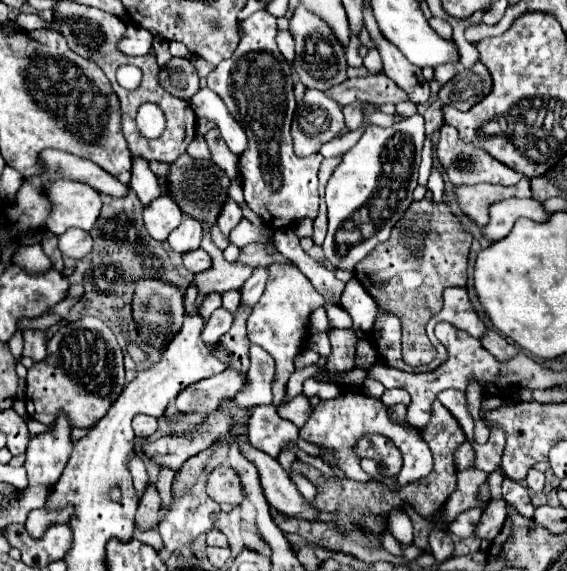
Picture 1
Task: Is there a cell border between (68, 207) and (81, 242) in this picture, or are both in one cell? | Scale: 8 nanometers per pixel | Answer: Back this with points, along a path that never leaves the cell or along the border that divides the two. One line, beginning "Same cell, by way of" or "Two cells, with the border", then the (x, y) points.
Two cells, with the border (58, 237), (64, 234), (64, 232), (66, 232), (68, 228), (81, 228), (81, 230), (89, 231)

